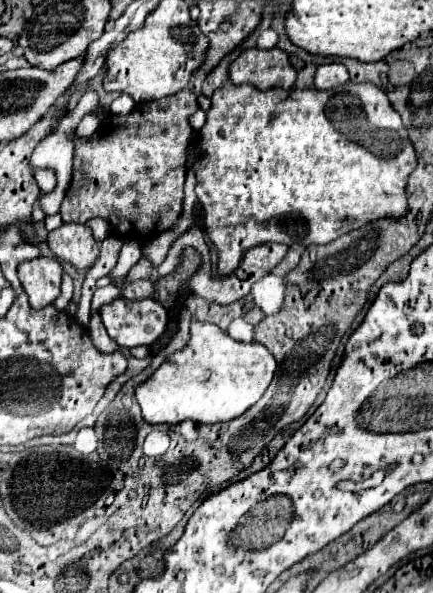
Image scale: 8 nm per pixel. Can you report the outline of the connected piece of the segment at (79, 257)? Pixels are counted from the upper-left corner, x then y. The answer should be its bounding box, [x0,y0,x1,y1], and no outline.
[48,223,100,271]

